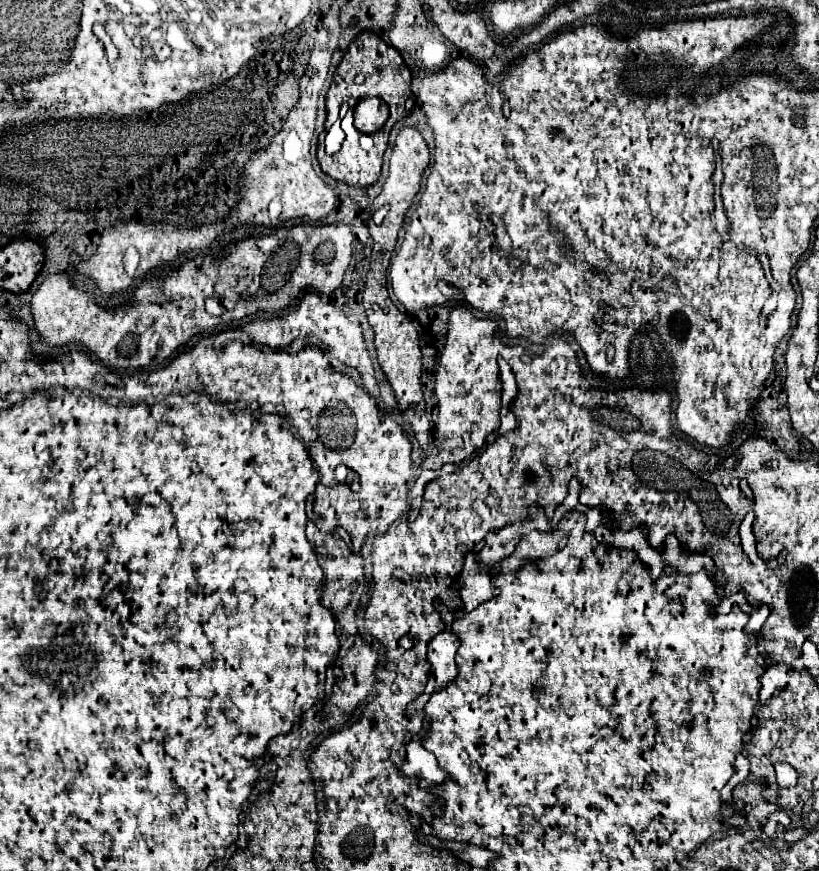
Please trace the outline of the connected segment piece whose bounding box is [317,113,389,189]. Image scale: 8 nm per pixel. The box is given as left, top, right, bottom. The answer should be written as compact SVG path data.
M347 113L343 119L341 119L341 127L345 131L345 141L343 141L343 147L337 155L329 157L325 153L323 147L319 147L317 151L317 159L319 159L319 165L323 169L323 173L327 173L329 177L337 179L337 181L343 181L351 187L359 187L359 189L367 189L371 185L377 183L379 175L381 175L381 163L383 163L383 153L387 149L387 137L381 137L381 131L377 131L373 135L365 135L361 131L355 129L353 125L353 113Z

